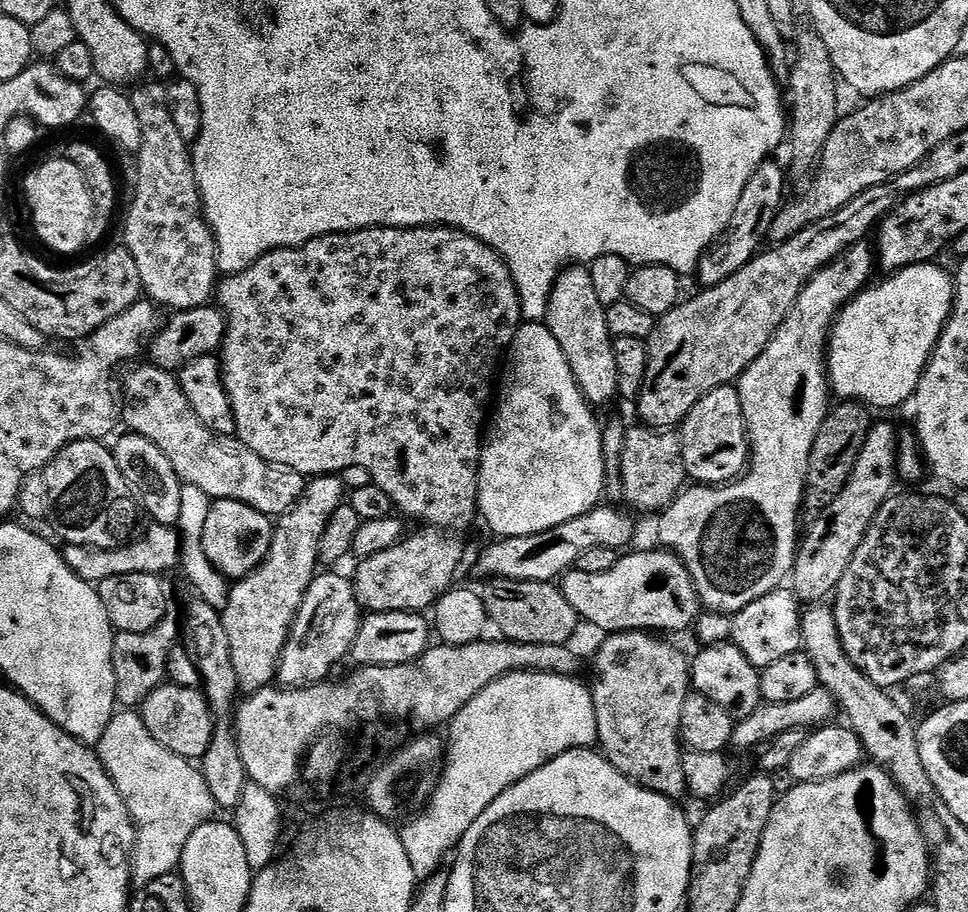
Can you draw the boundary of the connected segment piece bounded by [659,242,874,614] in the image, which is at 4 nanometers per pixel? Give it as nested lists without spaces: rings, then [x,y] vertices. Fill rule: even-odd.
[[[861,242],[845,249],[843,255],[837,256],[831,264],[818,269],[812,275],[811,280],[801,289],[796,300],[792,303],[792,308],[788,311],[780,324],[780,328],[772,335],[772,341],[765,346],[755,362],[748,367],[739,378],[738,387],[742,398],[742,410],[744,411],[744,424],[748,428],[748,446],[750,449],[750,467],[739,478],[715,486],[688,486],[681,491],[680,495],[663,509],[660,520],[660,540],[659,543],[670,552],[675,552],[686,566],[690,578],[696,587],[696,593],[700,596],[701,605],[705,609],[713,612],[735,614],[742,611],[747,604],[754,602],[754,598],[760,598],[762,594],[768,594],[770,590],[781,587],[789,579],[792,567],[796,565],[796,549],[798,547],[798,532],[796,536],[796,523],[800,520],[800,507],[806,504],[805,476],[807,475],[807,464],[810,458],[811,447],[818,436],[819,427],[830,411],[828,396],[830,397],[830,381],[826,375],[826,341],[830,336],[830,329],[840,311],[845,304],[857,293],[863,291],[865,286],[873,279],[872,264],[874,268],[874,252],[867,248],[867,243]]]

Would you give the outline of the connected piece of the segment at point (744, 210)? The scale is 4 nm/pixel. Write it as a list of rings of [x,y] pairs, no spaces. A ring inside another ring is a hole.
[[[772,158],[763,160],[758,170],[750,174],[750,182],[746,182],[746,190],[742,190],[738,206],[734,206],[734,218],[730,218],[728,229],[721,239],[713,242],[702,254],[694,276],[701,280],[704,288],[713,288],[715,284],[726,282],[726,278],[738,274],[738,270],[742,270],[742,266],[746,266],[761,251],[760,243],[765,243],[768,229],[772,227],[776,213],[786,200],[784,172],[774,161]]]

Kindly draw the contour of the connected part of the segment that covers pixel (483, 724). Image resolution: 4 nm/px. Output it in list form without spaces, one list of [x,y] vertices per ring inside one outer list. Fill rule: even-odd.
[[[512,672],[490,682],[477,696],[470,698],[470,702],[466,702],[462,711],[447,725],[446,759],[440,783],[432,790],[427,801],[428,809],[400,832],[410,866],[417,877],[427,878],[439,869],[436,867],[443,862],[444,855],[459,845],[461,838],[490,806],[490,802],[494,802],[494,798],[522,778],[534,774],[534,770],[558,754],[571,748],[592,748],[597,743],[597,734],[598,718],[594,718],[592,689],[576,676],[559,676],[553,672]]]

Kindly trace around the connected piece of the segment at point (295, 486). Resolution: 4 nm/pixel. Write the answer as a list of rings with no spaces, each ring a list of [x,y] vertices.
[[[151,362],[144,363],[136,366],[141,368],[134,369],[128,377],[123,377],[122,396],[126,401],[122,408],[123,423],[129,424],[127,427],[131,431],[142,434],[144,438],[150,438],[150,442],[154,442],[154,446],[158,446],[158,450],[162,450],[162,454],[170,458],[170,466],[174,466],[181,481],[189,489],[197,488],[198,491],[212,496],[213,501],[237,500],[273,518],[286,515],[303,498],[306,477],[301,472],[290,470],[290,466],[266,462],[266,458],[254,454],[254,450],[247,448],[236,436],[223,436],[206,427],[198,418],[198,414],[194,414],[190,402],[186,402],[186,394],[182,394],[179,379]]]

